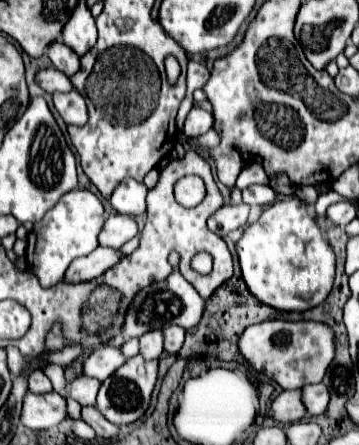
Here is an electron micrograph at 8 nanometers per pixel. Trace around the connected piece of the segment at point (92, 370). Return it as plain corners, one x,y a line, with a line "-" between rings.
102,346
98,350
94,350
82,364
82,374
90,376
90,378
98,378
100,382
106,380
110,374
114,374
122,364
124,364
124,356
118,348
110,348
110,346

